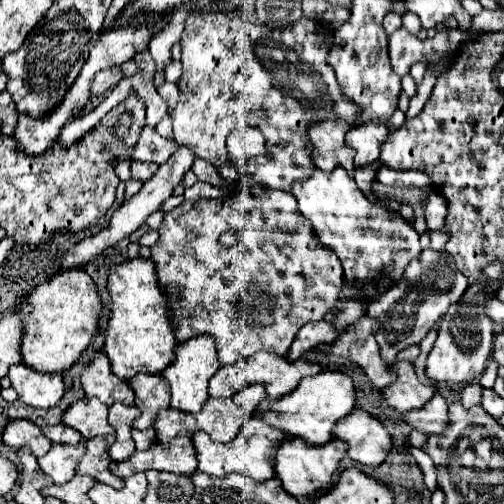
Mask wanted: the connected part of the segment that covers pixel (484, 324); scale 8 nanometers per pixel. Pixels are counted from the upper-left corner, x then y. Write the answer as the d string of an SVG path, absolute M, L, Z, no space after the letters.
M454 304L450 306L448 314L440 322L440 332L444 340L436 340L428 364L426 364L426 376L436 384L450 384L450 386L466 386L472 380L476 380L484 370L486 362L492 354L492 322L484 318L484 306L476 304Z

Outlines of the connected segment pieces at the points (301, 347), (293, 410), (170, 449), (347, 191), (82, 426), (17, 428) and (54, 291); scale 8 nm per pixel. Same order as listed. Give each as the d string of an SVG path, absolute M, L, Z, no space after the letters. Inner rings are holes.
M324 320L308 322L308 326L300 328L296 340L292 342L292 346L290 346L290 350L288 350L288 354L284 358L298 360L302 354L306 354L308 350L312 350L312 348L316 348L320 344L334 344L336 338L338 338L338 334L328 322L324 322Z
M326 370L316 376L304 378L292 394L286 394L284 398L274 400L272 402L274 408L262 412L262 418L270 426L284 432L286 436L308 442L308 446L326 444L332 440L332 428L336 426L336 422L354 410L354 398L356 398L356 394L354 394L350 376L346 376L342 372Z
M180 434L170 444L152 444L144 452L134 452L124 462L112 462L110 470L112 474L120 478L128 478L134 472L146 472L146 470L166 470L174 474L192 474L198 468L196 450L192 446L192 440L188 434Z
M344 168L332 172L316 170L306 182L300 182L300 186L292 186L290 192L298 200L302 216L312 222L322 246L332 248L340 258L348 280L360 280L366 284L372 280L376 282L376 278L382 278L378 270L386 266L388 276L398 282L408 262L422 252L416 230L402 216L381 218L366 212L366 206L372 206L372 202L362 194Z
M82 398L74 402L66 412L62 412L60 424L78 430L86 440L94 436L114 434L112 426L108 424L108 406L96 398Z
M10 420L2 434L2 442L14 450L28 446L38 458L52 448L52 442L48 442L40 428L36 428L30 420Z
M62 270L46 282L28 290L20 300L22 310L22 344L20 354L24 364L36 372L64 372L88 348L96 334L100 316L100 296L92 278L84 270Z

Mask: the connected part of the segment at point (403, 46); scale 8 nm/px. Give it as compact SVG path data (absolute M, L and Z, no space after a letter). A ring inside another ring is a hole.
M398 28L390 36L390 60L392 68L398 76L406 76L410 66L416 62L422 64L438 64L442 58L452 56L454 50L448 44L448 32L442 30L432 40L418 40L406 28Z

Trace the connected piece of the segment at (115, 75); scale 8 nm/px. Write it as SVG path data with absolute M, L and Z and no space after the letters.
M116 65L100 71L100 74L96 74L96 76L94 76L94 80L92 80L92 86L90 86L90 98L88 98L88 102L86 102L86 104L94 102L94 100L96 100L98 96L102 96L108 88L116 86L123 77L124 75L120 67Z

